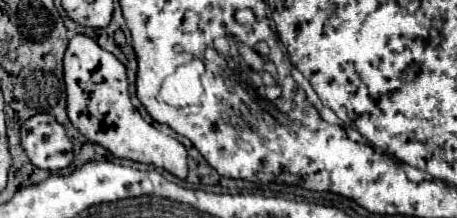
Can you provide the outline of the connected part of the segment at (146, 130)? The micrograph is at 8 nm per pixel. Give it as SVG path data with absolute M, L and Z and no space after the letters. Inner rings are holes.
M75 35L69 41L63 57L63 79L67 89L69 121L91 143L99 143L113 157L161 167L179 179L188 176L188 153L183 143L161 133L139 115L129 99L125 65L113 53L101 49L95 39L87 35Z

